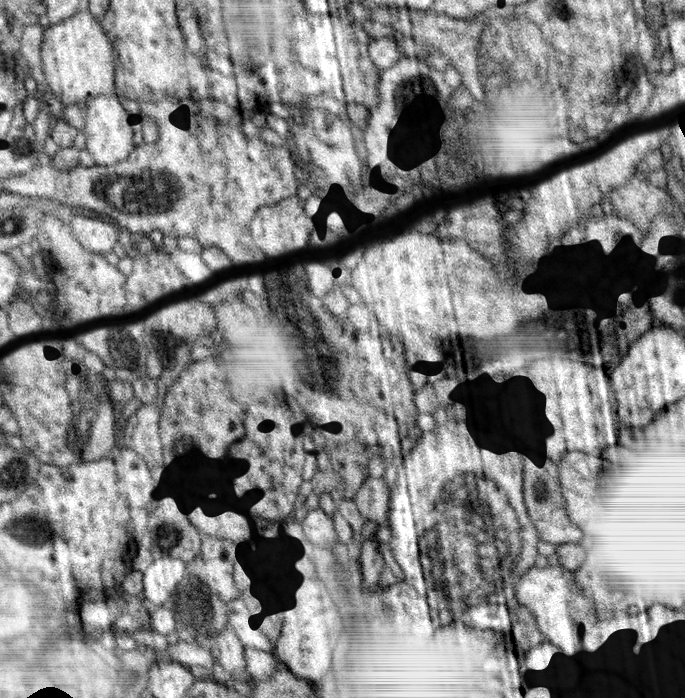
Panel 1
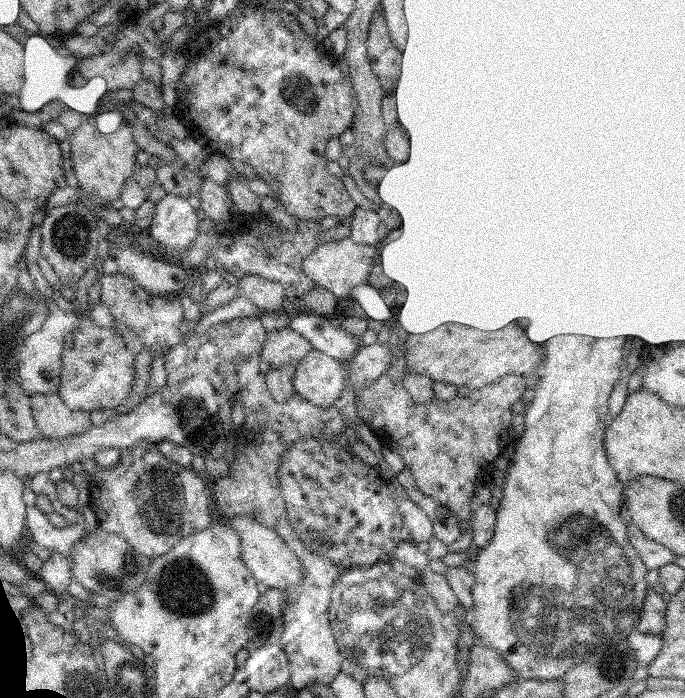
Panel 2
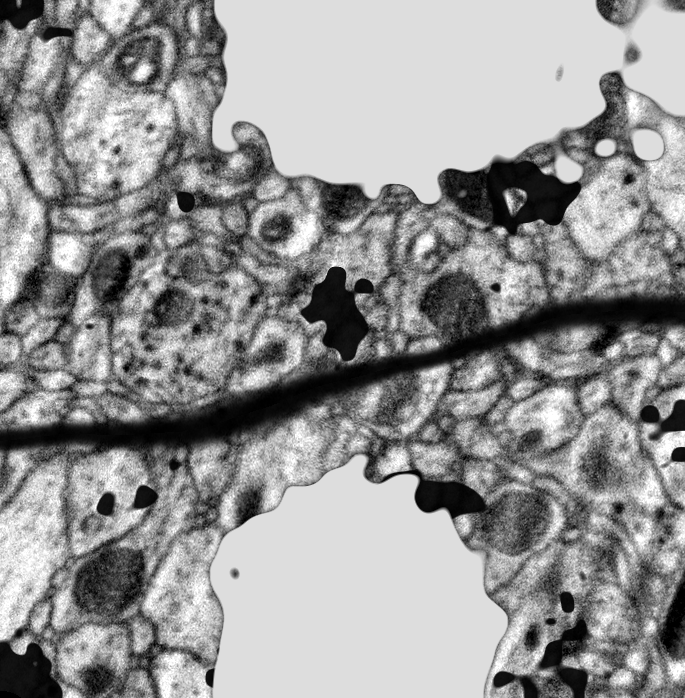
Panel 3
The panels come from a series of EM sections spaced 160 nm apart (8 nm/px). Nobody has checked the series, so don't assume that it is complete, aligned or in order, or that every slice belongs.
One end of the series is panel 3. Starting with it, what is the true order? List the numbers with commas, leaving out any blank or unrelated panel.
3, 1, 2

